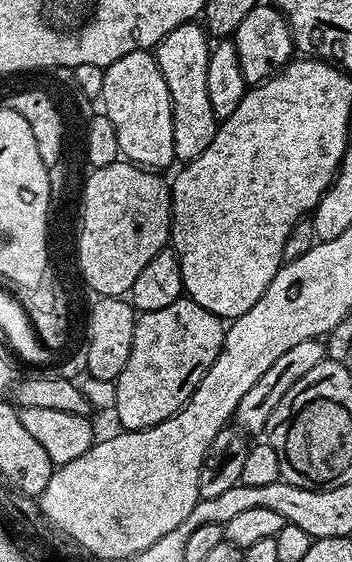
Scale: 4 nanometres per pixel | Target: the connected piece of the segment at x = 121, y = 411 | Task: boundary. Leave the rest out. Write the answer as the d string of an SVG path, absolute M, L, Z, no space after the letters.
M189 297L172 301L172 305L164 309L141 312L134 324L128 365L124 365L113 384L117 426L139 431L175 415L192 397L196 385L200 385L202 378L210 372L225 336L223 320L196 305Z

